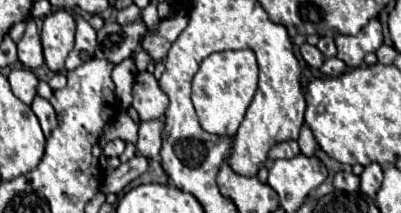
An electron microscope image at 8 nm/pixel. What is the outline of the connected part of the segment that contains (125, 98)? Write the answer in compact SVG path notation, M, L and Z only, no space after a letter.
M125 59L125 61L117 63L113 67L113 73L111 73L113 83L117 87L117 97L125 109L129 109L129 105L131 105L131 87L133 87L135 71L137 69L135 69L133 59Z

